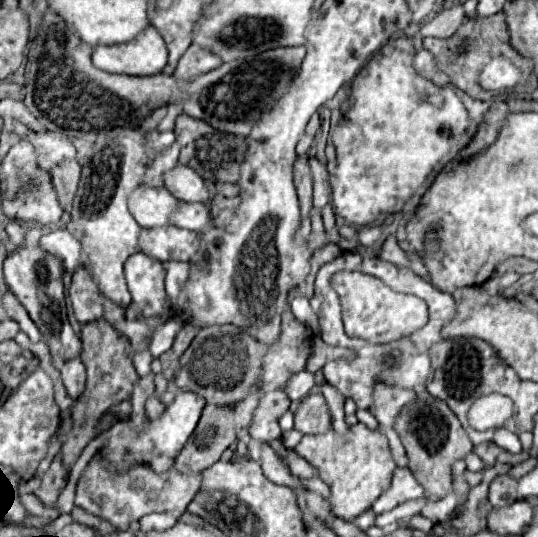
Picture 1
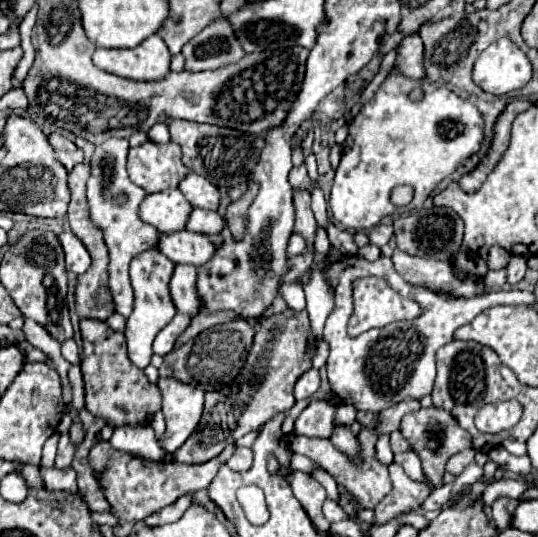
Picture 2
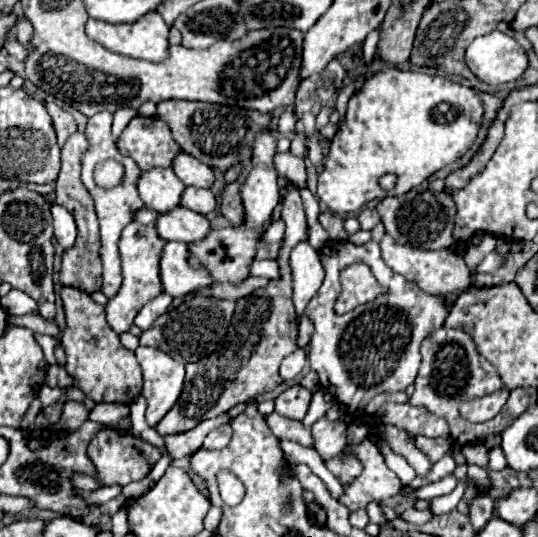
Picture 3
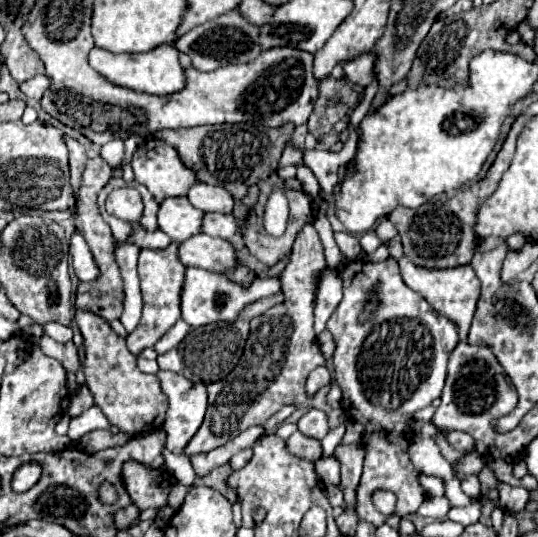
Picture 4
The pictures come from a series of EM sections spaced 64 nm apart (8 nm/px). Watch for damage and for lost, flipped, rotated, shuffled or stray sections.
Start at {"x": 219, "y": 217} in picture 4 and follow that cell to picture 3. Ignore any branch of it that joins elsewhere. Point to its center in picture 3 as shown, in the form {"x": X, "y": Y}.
{"x": 203, "y": 201}

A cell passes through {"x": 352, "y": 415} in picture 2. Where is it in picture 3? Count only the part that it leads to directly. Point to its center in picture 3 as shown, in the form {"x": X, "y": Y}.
{"x": 322, "y": 401}

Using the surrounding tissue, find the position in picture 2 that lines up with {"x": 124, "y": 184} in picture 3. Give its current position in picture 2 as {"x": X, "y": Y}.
{"x": 137, "y": 211}

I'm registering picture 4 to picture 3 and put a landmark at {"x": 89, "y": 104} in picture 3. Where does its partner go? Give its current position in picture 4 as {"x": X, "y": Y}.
{"x": 98, "y": 133}

